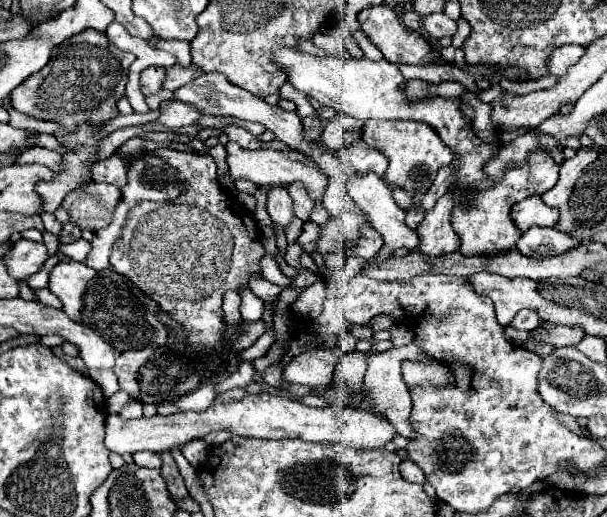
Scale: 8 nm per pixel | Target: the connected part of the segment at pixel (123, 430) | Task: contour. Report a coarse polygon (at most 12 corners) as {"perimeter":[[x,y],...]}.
{"perimeter":[[247,395],[203,413],[123,419],[105,447],[163,453],[209,431],[381,449],[397,435],[355,407]]}

